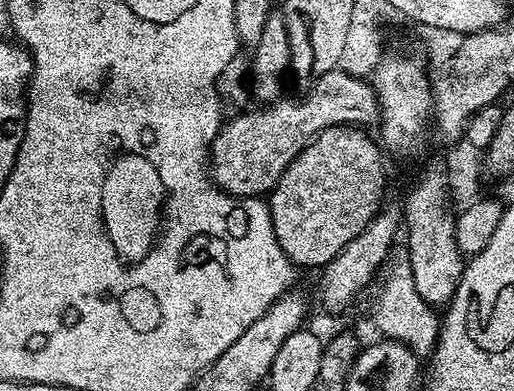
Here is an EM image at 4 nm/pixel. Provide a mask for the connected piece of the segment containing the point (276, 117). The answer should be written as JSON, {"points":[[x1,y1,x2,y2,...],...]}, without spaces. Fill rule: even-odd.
{"points":[[340,67,331,69,326,75,311,82,312,90,301,101,279,99,272,104,253,108,247,113,225,120,216,138,210,142,210,176,216,186,232,197,259,197,271,194,282,171,294,163,294,159,322,131,335,125,353,127,375,126,380,120,380,104,376,91,363,76,343,71]]}

